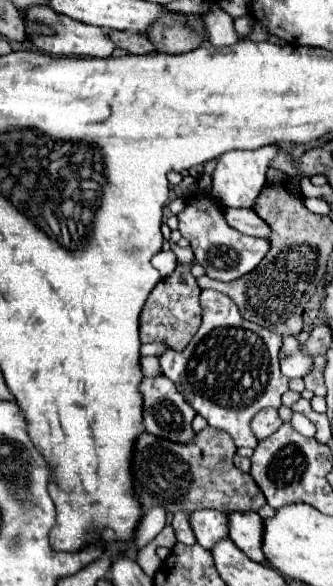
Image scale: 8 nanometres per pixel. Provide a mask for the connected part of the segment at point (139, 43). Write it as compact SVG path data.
M114 30L114 32L110 32L110 38L118 48L128 50L130 54L150 54L150 52L154 52L154 46L152 46L152 42L148 40L146 34L132 34L132 32Z

